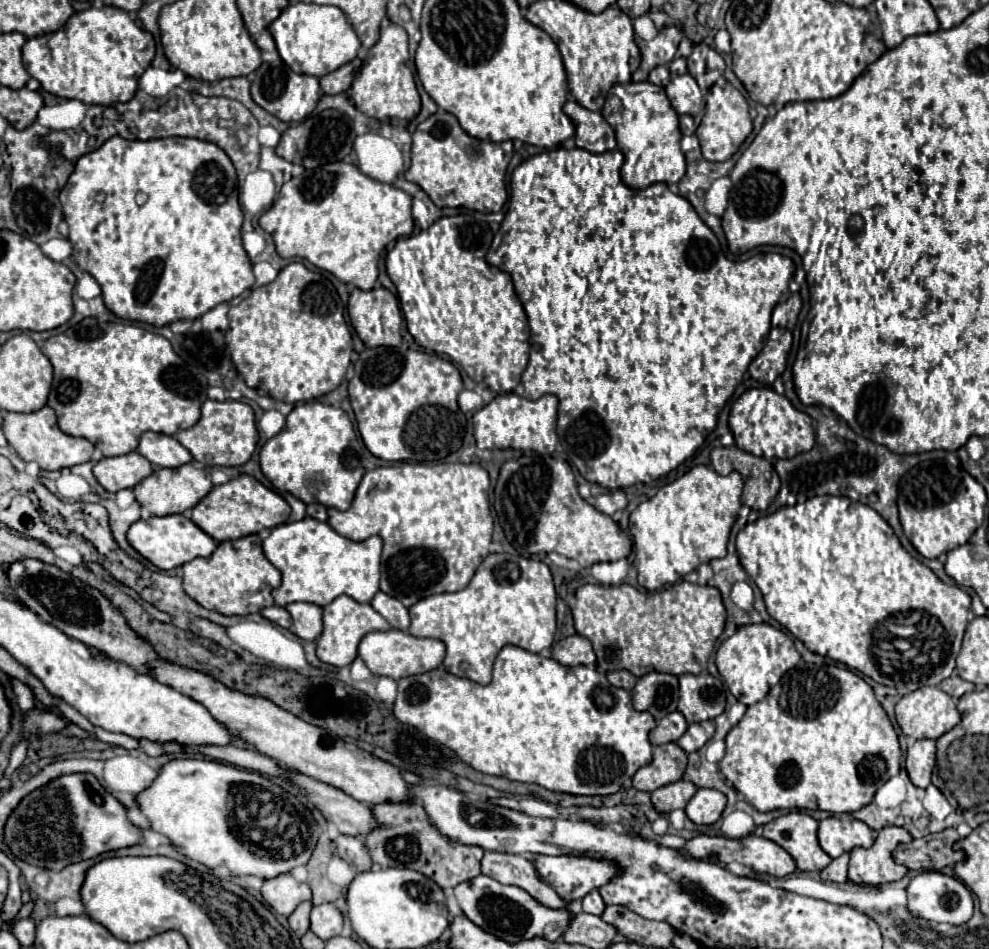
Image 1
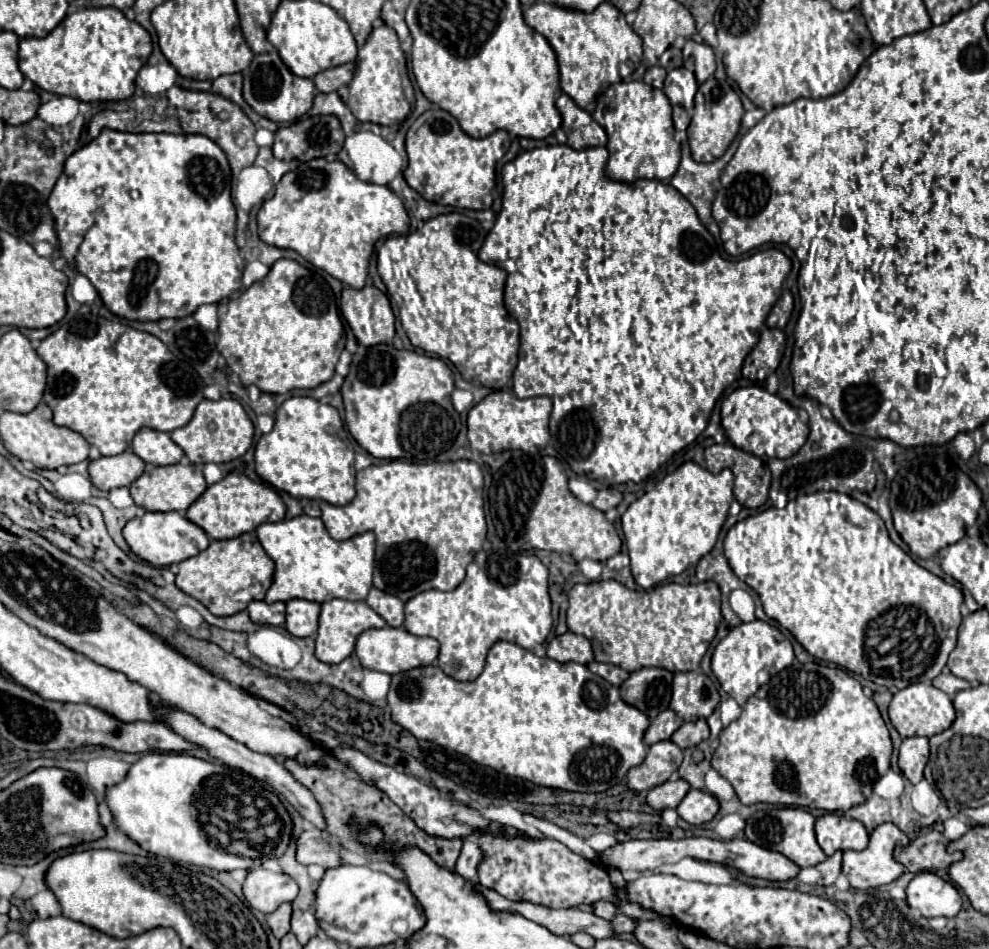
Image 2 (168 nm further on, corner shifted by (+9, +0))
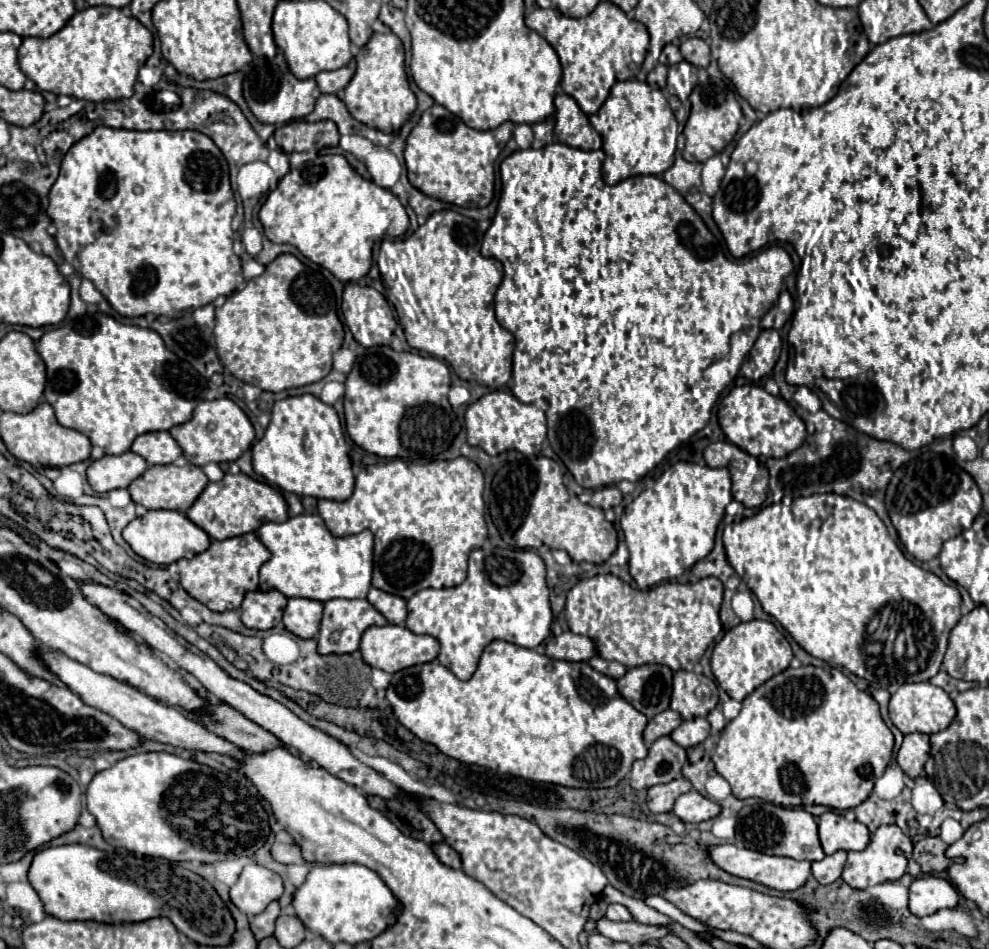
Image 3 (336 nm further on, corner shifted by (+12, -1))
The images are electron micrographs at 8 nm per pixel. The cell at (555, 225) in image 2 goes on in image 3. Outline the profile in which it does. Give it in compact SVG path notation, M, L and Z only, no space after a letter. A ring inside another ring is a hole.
M552 143L552 145L546 145L542 149L518 149L514 151L512 155L508 155L502 163L500 163L500 177L502 177L502 197L500 197L500 203L498 203L498 209L496 209L496 215L492 219L492 225L490 229L486 231L484 235L484 241L482 241L482 255L484 257L494 257L498 259L502 265L504 265L504 279L496 291L496 319L498 323L508 329L514 339L516 339L516 347L514 347L514 371L512 371L512 393L516 395L516 399L520 399L522 403L536 403L538 399L546 399L548 401L548 441L550 441L550 447L554 449L554 453L562 459L562 463L568 467L568 471L574 475L574 479L586 487L586 489L600 489L600 487L606 487L606 485L616 485L620 483L622 479L626 481L638 481L642 475L646 475L650 469L654 469L672 449L676 449L680 443L688 441L696 431L700 431L706 423L708 423L708 417L710 417L710 409L712 405L716 403L716 399L720 397L720 393L724 391L724 387L728 387L732 383L732 379L736 377L740 365L742 365L742 359L748 355L748 351L752 349L754 341L758 339L762 327L760 327L760 321L764 317L764 313L776 303L778 299L778 293L780 293L780 287L782 287L782 281L784 277L788 277L792 273L792 259L790 255L782 249L782 247L766 247L750 257L744 257L744 259L732 259L728 257L726 253L720 255L718 247L716 247L716 239L714 235L708 231L708 227L704 225L704 221L700 219L700 215L684 201L684 197L674 189L670 187L668 183L664 183L664 179L660 177L654 177L654 175L636 175L636 177L630 177L626 179L624 183L618 183L614 187L606 185L604 179L602 179L602 161L604 161L604 153L602 151L582 151L582 149L572 149L564 143Z

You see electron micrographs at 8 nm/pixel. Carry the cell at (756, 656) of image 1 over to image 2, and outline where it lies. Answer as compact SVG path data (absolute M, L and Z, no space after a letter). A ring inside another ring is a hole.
M755 620L749 624L735 626L715 646L713 658L711 658L711 670L717 676L721 688L731 698L735 698L739 706L745 706L747 698L753 696L759 690L759 686L763 686L771 676L775 676L777 672L787 668L793 662L793 658L795 658L793 646L781 634L781 630L763 622L763 620Z

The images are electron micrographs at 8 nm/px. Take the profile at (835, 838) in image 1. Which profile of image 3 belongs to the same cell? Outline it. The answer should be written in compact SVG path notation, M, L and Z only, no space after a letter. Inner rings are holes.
M826 811L818 817L818 833L826 855L832 855L840 849L862 851L870 841L870 831L866 825L860 821L846 821L834 811Z

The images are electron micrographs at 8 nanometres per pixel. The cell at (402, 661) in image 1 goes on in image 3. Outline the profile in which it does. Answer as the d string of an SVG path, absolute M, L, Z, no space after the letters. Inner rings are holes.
M404 625L368 627L366 633L362 635L362 643L360 643L360 653L362 653L364 663L368 663L370 667L376 667L376 669L382 669L386 673L396 673L396 671L412 667L412 665L434 661L438 657L438 651L440 651L440 645L434 637L416 635L410 629L406 629Z

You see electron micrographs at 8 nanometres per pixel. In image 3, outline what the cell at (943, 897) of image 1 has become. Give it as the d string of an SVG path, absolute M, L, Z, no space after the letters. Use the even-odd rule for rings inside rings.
M924 875L914 879L910 885L910 911L916 917L926 917L940 909L956 905L958 905L958 893L946 879Z

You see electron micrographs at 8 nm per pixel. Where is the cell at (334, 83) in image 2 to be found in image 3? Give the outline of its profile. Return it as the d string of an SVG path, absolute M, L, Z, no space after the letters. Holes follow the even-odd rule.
M350 61L348 65L340 67L340 69L322 71L322 73L318 73L314 79L316 79L316 83L318 83L320 93L338 93L338 91L342 91L342 89L350 83L354 71L356 71L356 63Z

